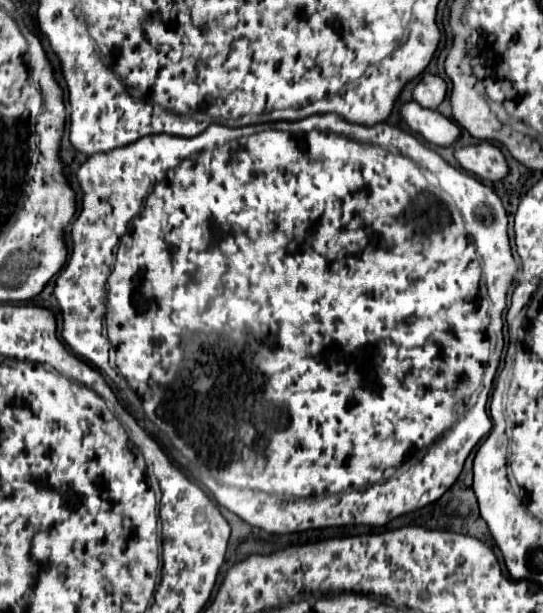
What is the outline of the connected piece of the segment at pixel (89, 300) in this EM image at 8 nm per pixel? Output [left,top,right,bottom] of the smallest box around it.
[54,114,518,534]

